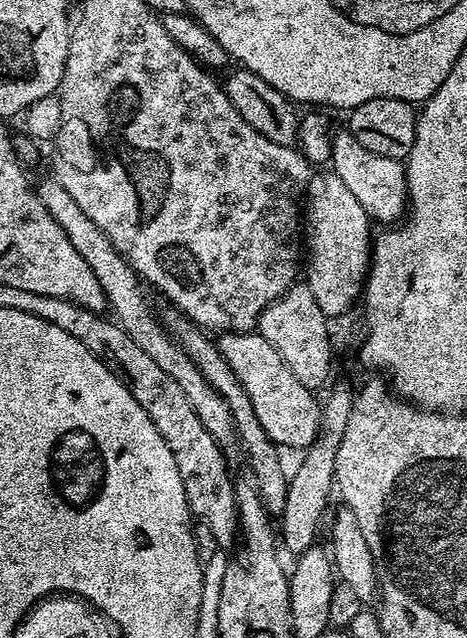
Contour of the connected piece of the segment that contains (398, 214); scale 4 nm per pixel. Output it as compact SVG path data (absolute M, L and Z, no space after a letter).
M337 130L333 134L331 171L340 178L343 186L347 186L347 190L351 190L351 194L355 194L370 221L377 223L378 220L381 226L389 226L406 215L409 191L402 161L383 158L372 150L366 150L348 130Z

